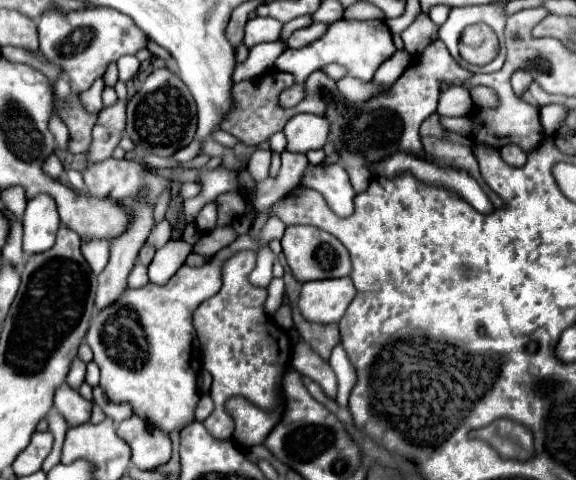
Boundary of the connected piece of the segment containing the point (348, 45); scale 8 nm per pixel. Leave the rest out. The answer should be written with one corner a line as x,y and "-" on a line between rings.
337,20
329,24
327,32
315,40
313,44
299,48
299,50
285,50
277,60
275,68
281,72
289,72
295,76
295,84
284,90
279,98
280,105
283,108
290,108
298,104
305,96
304,82
305,78
323,68
325,64
339,64
347,70
347,76
359,78
361,82
369,82
375,74
375,70
395,54
395,44
391,40
391,32
383,20

